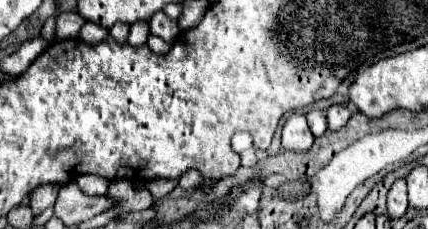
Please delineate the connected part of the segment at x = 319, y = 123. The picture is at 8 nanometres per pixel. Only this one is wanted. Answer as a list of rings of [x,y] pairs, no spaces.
[[[323,111],[307,113],[307,123],[309,123],[309,129],[315,137],[321,137],[327,131],[327,119],[325,119]]]

